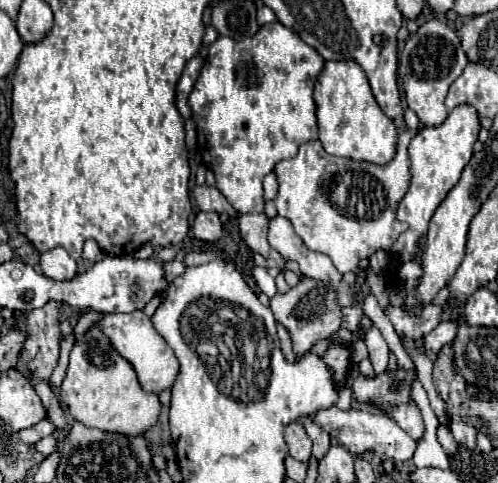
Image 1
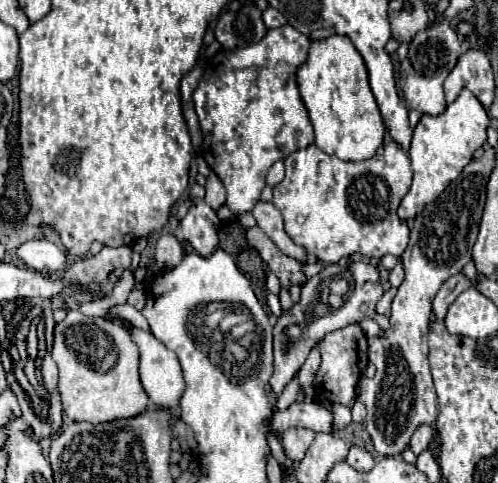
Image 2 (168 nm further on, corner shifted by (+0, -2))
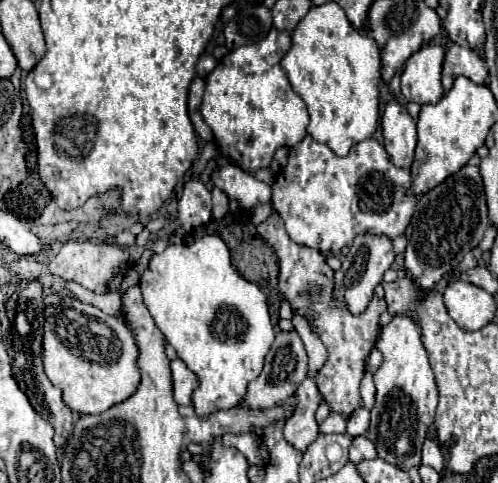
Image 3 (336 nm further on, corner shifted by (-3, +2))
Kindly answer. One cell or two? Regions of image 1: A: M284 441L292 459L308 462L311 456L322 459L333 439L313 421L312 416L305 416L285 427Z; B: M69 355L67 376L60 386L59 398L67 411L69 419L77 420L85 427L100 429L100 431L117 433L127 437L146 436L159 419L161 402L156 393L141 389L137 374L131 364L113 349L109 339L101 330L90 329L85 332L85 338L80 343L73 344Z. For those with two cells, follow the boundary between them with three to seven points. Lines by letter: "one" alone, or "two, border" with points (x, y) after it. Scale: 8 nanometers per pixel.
A: two, border (299, 422), (312, 442), (312, 455)
B: one

